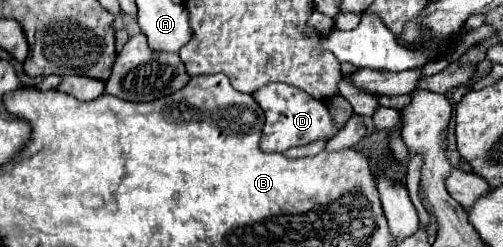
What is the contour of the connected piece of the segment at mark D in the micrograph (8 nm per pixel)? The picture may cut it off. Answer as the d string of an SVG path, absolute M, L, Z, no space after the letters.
M273 82L259 88L253 98L265 114L265 128L259 148L267 154L285 152L293 146L305 146L315 140L329 140L339 132L339 126L329 114L329 106L317 98L309 98L309 94L303 94L303 90L295 90L295 86Z

